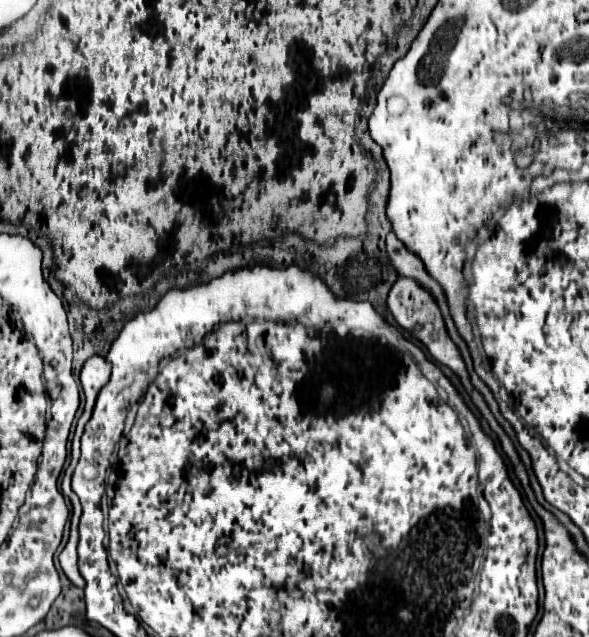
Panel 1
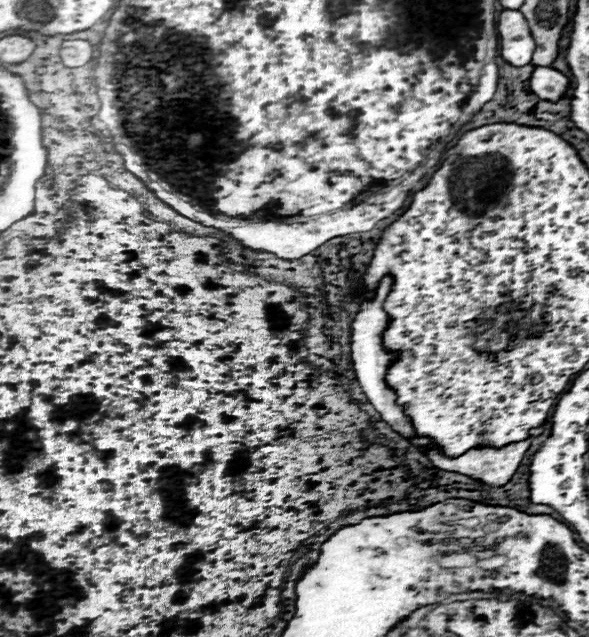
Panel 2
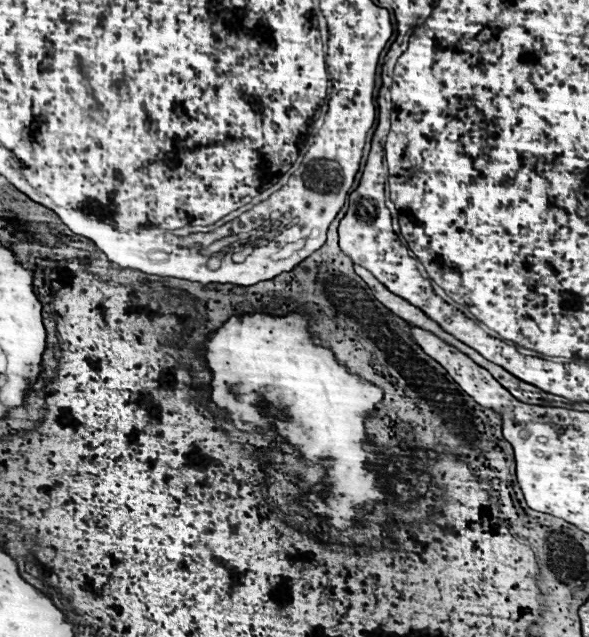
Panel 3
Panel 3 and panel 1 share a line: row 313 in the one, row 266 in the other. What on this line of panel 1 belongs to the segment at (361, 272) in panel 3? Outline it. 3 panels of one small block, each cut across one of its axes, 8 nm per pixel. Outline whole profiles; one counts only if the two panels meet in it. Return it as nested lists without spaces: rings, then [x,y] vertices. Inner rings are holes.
[[[392,232],[386,236],[386,254],[390,258],[390,264],[394,264],[394,270],[398,272],[398,276],[406,276],[412,278],[416,282],[428,284],[430,288],[436,286],[438,290],[442,290],[424,270],[424,266],[420,264],[420,258],[416,260],[416,256],[412,256],[404,244],[398,244],[398,238],[392,236]]]

